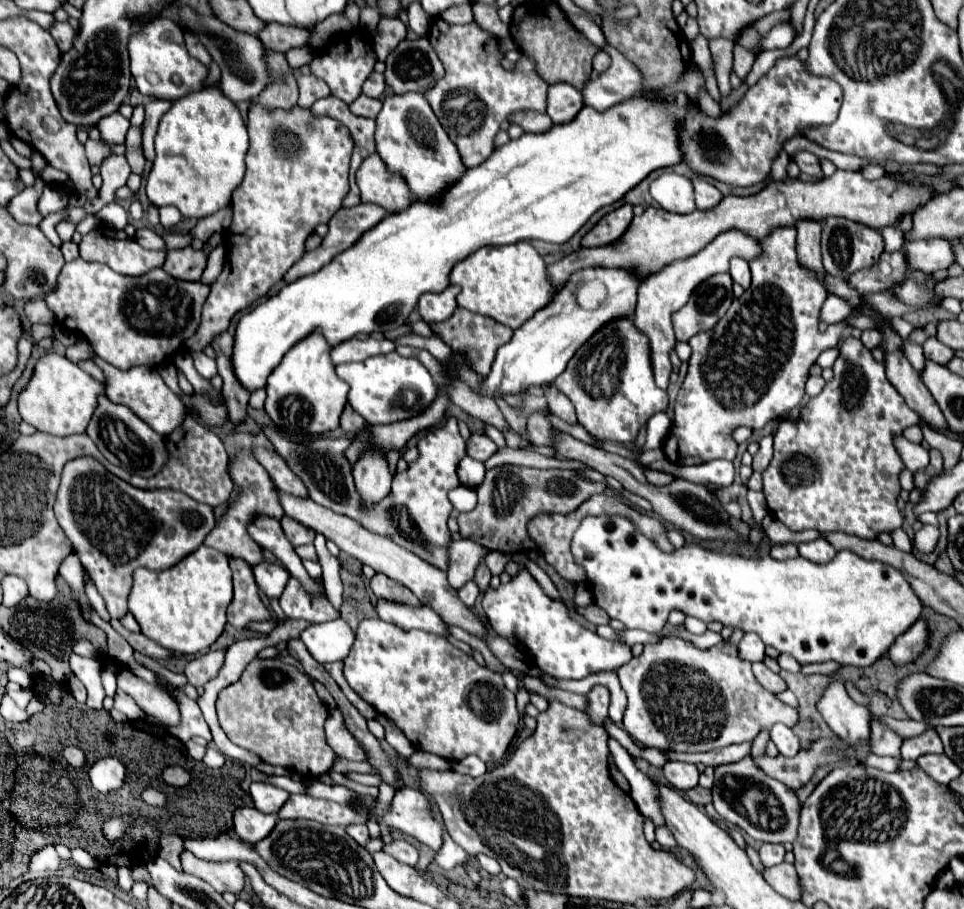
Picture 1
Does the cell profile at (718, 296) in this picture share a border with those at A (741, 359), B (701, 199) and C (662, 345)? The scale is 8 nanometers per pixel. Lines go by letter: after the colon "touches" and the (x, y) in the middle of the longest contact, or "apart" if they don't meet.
A: touches (715, 324)
B: apart
C: touches (687, 302)

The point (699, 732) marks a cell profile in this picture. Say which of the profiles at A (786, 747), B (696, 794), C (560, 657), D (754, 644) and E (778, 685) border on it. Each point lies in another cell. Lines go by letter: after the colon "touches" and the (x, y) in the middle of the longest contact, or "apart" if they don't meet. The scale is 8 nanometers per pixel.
A: touches (782, 724)
B: apart
C: touches (623, 664)
D: touches (742, 658)
E: touches (758, 682)

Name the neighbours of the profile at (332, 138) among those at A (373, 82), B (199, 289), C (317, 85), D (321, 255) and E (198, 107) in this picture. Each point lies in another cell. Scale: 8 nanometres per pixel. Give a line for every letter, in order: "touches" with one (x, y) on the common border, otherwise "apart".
A: apart
B: touches (195, 332)
C: touches (302, 107)
D: touches (293, 264)
E: touches (245, 162)

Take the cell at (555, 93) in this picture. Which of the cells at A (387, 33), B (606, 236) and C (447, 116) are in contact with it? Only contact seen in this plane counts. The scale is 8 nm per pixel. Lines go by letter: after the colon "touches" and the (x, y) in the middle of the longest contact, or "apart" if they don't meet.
A: apart
B: apart
C: touches (546, 98)

